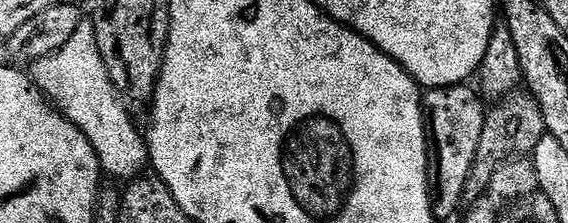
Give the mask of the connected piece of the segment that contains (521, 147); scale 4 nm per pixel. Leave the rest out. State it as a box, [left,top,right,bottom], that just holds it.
[463,92,547,204]

